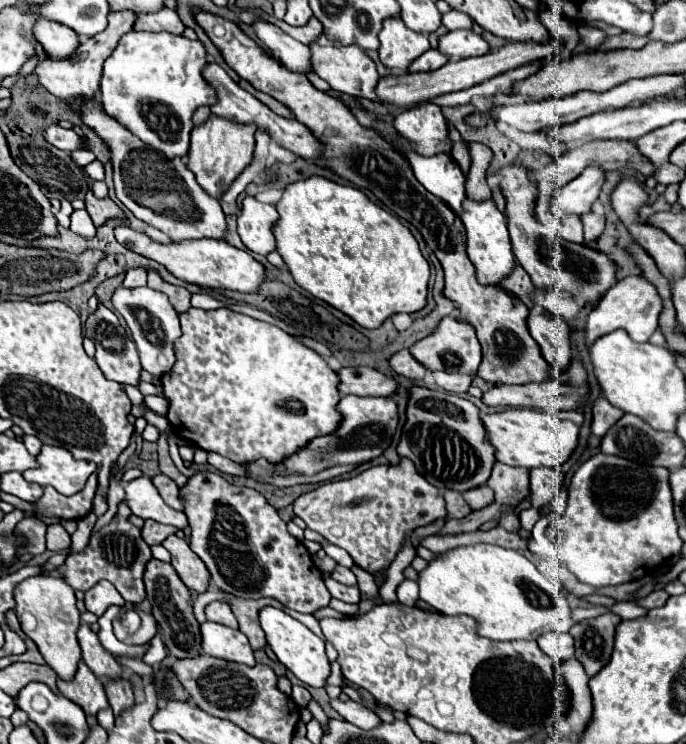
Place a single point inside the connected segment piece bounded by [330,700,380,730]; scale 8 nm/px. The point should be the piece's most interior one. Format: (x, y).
(352, 712)

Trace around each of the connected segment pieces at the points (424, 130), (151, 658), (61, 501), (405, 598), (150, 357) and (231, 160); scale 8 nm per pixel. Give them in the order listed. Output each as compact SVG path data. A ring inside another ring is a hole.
M420 104L412 110L406 110L400 116L396 116L392 124L400 136L404 136L404 138L408 138L408 142L412 142L412 150L416 150L416 154L420 154L420 156L450 154L450 150L452 150L452 140L448 136L448 124L440 112L440 106L436 106L436 104Z
M157 632L156 636L151 640L151 645L143 657L143 661L151 667L158 669L160 663L167 655L167 650L164 646L162 634Z
M96 474L92 476L92 480L88 480L88 486L84 490L80 490L80 494L74 494L72 498L66 498L62 494L58 494L56 490L52 490L52 486L46 486L42 500L36 502L34 508L48 510L58 518L80 520L92 510L92 498L96 494L96 486L98 486Z
M404 580L400 586L398 586L398 600L402 604L410 604L414 606L416 600L418 600L418 584L414 580Z
M120 286L114 292L112 302L114 302L114 308L124 316L124 320L132 332L132 340L138 348L142 368L148 370L152 376L162 376L162 374L170 372L176 362L174 340L182 336L182 330L180 330L180 322L178 322L178 312L170 304L168 296L162 292L150 290L148 286L136 288L136 290L124 290Z
M210 114L202 126L192 130L190 152L188 152L188 168L196 174L198 184L214 198L220 198L228 186L236 180L236 176L252 162L254 154L254 124L238 124L228 118L220 118Z

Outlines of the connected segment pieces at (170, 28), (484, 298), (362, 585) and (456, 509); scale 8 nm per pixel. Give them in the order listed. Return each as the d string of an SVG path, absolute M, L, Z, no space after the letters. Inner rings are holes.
M162 8L154 14L140 14L134 22L136 32L144 30L144 32L170 32L170 34L182 34L184 32L184 24L180 22L178 14L174 10Z
M194 8L192 14L196 24L220 50L226 64L240 78L248 80L256 90L266 92L288 106L294 118L324 144L322 156L334 174L352 182L360 190L370 190L388 210L420 230L426 244L434 250L444 268L446 298L458 304L462 320L476 330L476 338L482 346L482 364L478 368L478 376L492 384L528 384L548 380L548 364L542 360L540 348L536 346L526 326L528 308L514 300L512 294L500 286L482 286L476 282L474 266L466 254L466 230L460 216L414 178L406 156L388 144L380 132L362 126L344 102L316 90L306 76L286 70L256 40L248 38L234 22L214 16L202 8Z
M356 565L351 570L357 578L357 584L362 596L362 600L358 604L358 614L356 616L362 616L362 614L366 614L368 610L374 608L374 601L378 596L378 586L376 586L374 577L365 570L358 568Z
M444 490L444 500L446 500L446 510L450 514L448 518L464 518L464 516L468 516L472 512L460 492Z

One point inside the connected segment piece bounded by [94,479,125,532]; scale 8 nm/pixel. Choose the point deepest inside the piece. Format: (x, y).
(116, 493)

